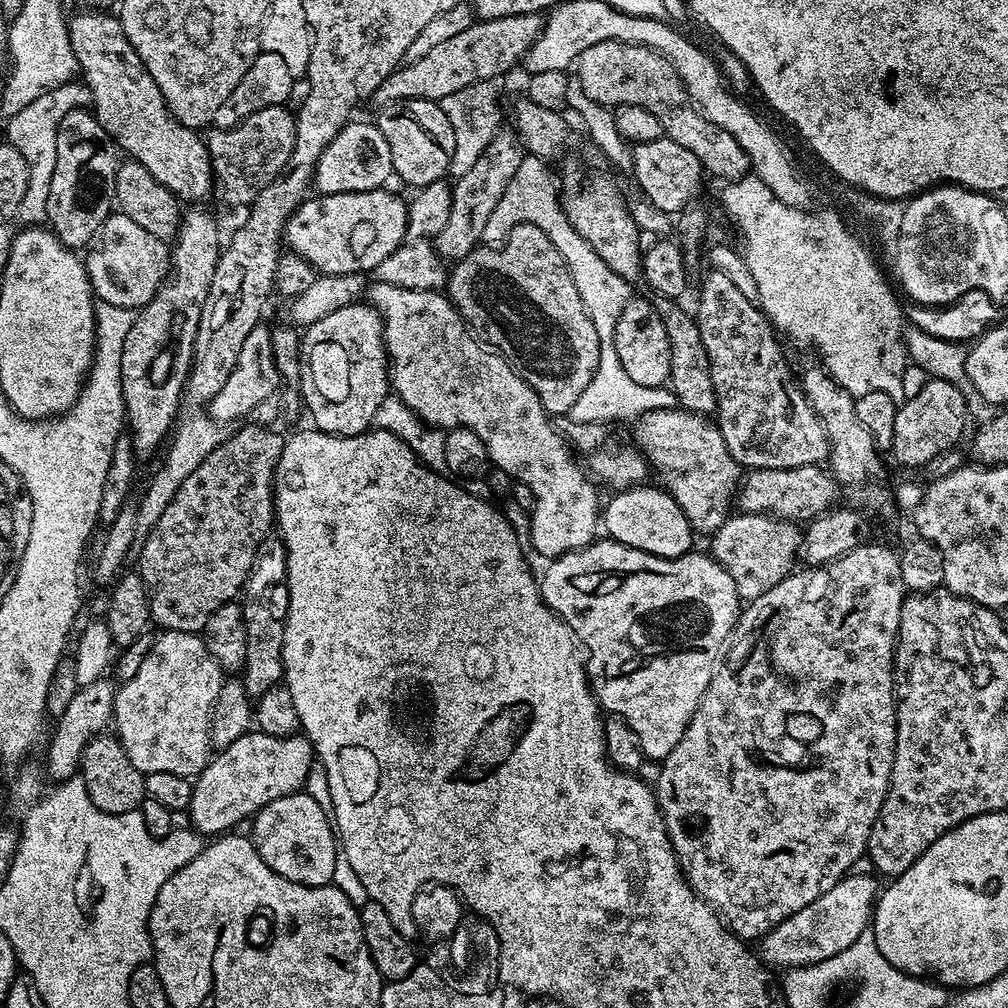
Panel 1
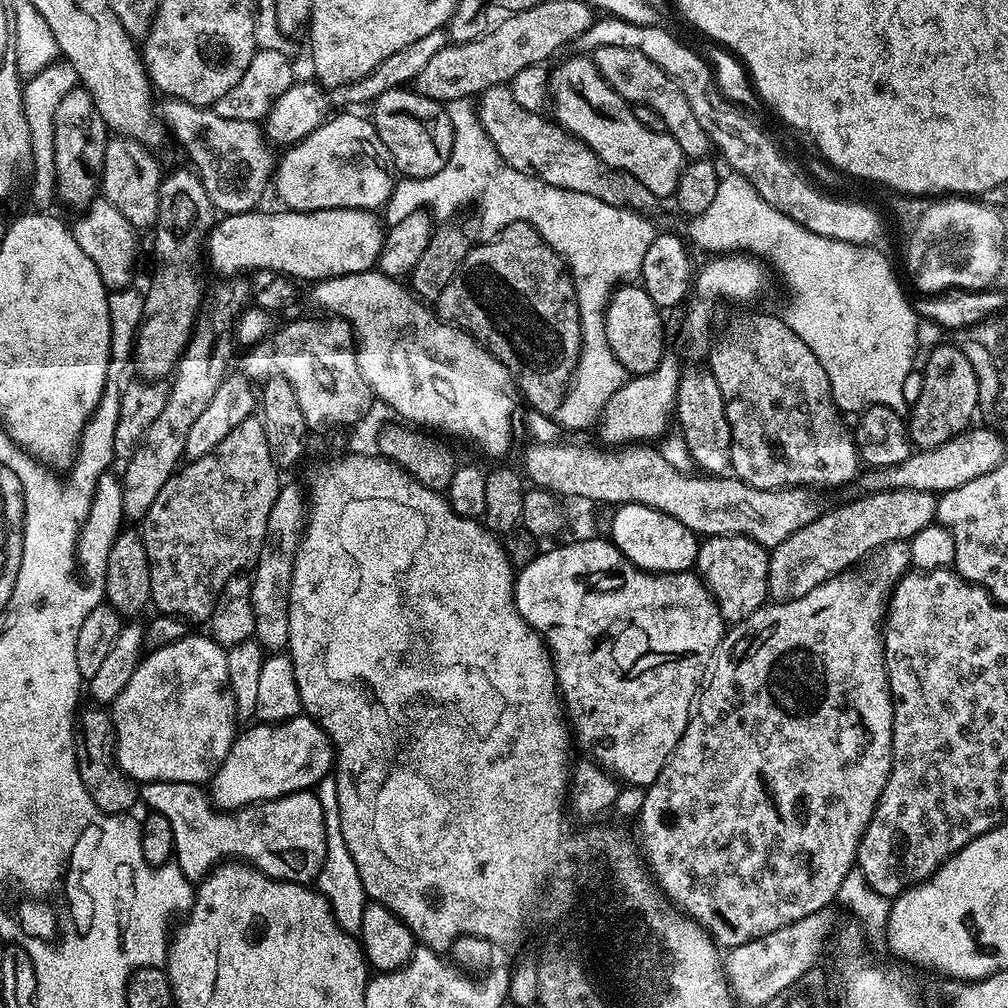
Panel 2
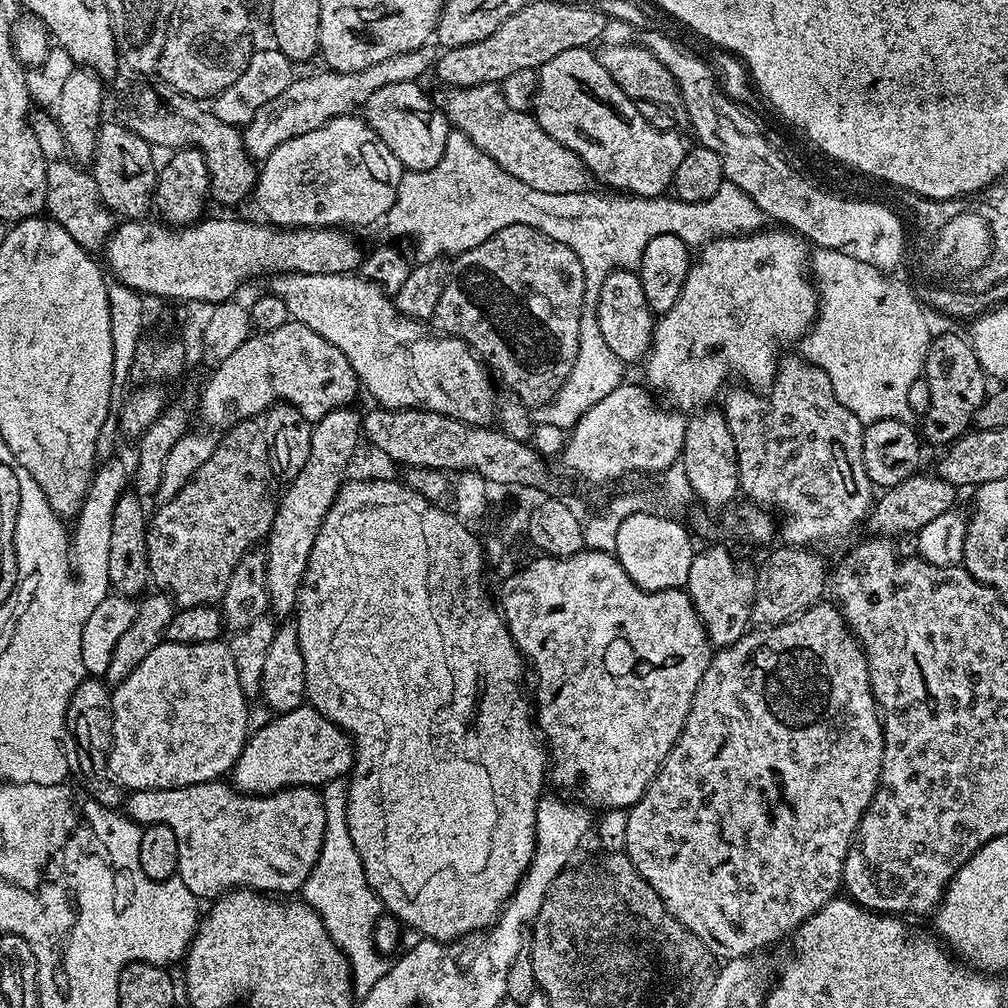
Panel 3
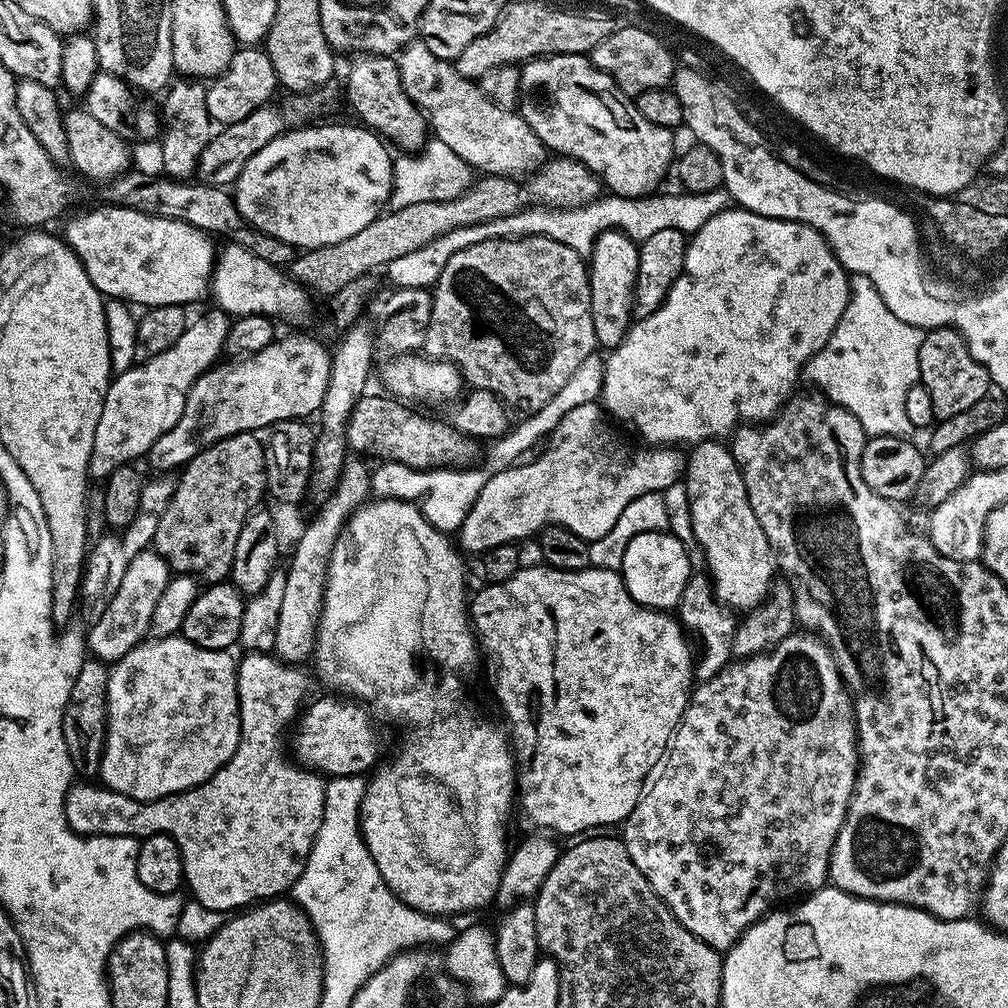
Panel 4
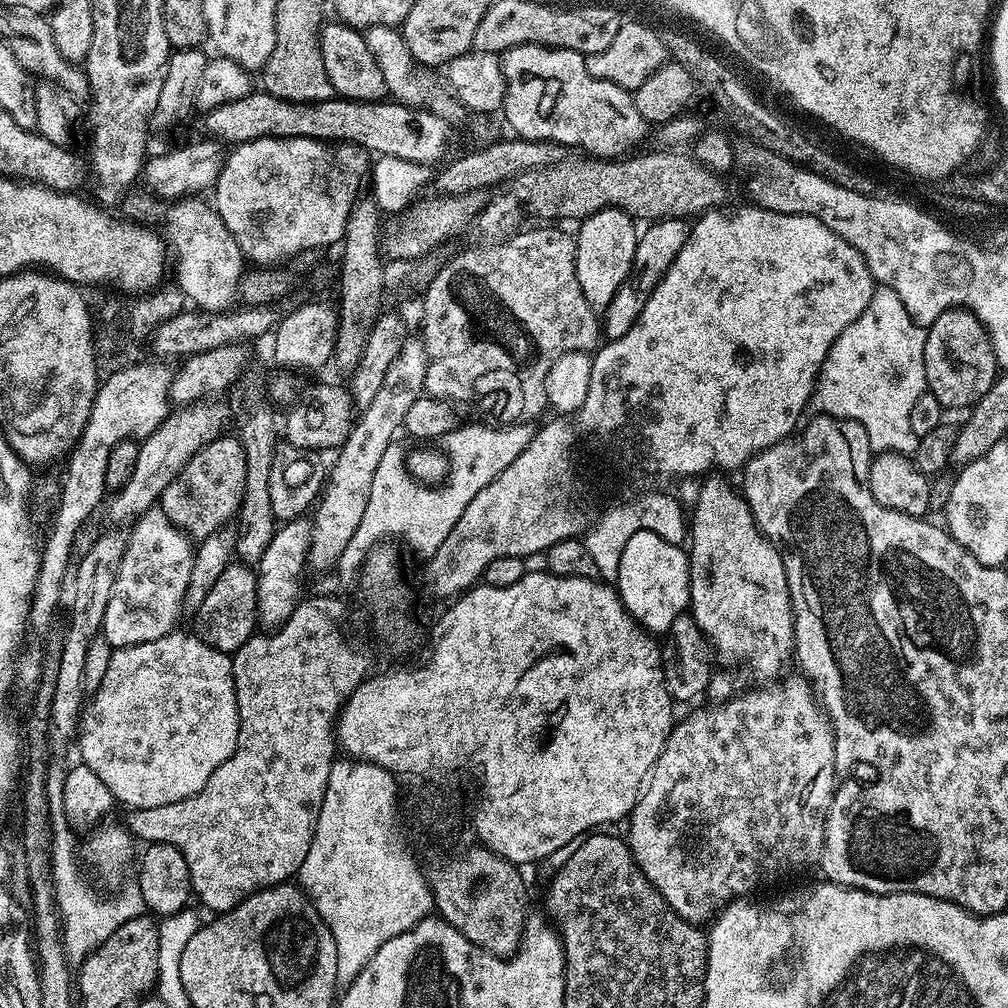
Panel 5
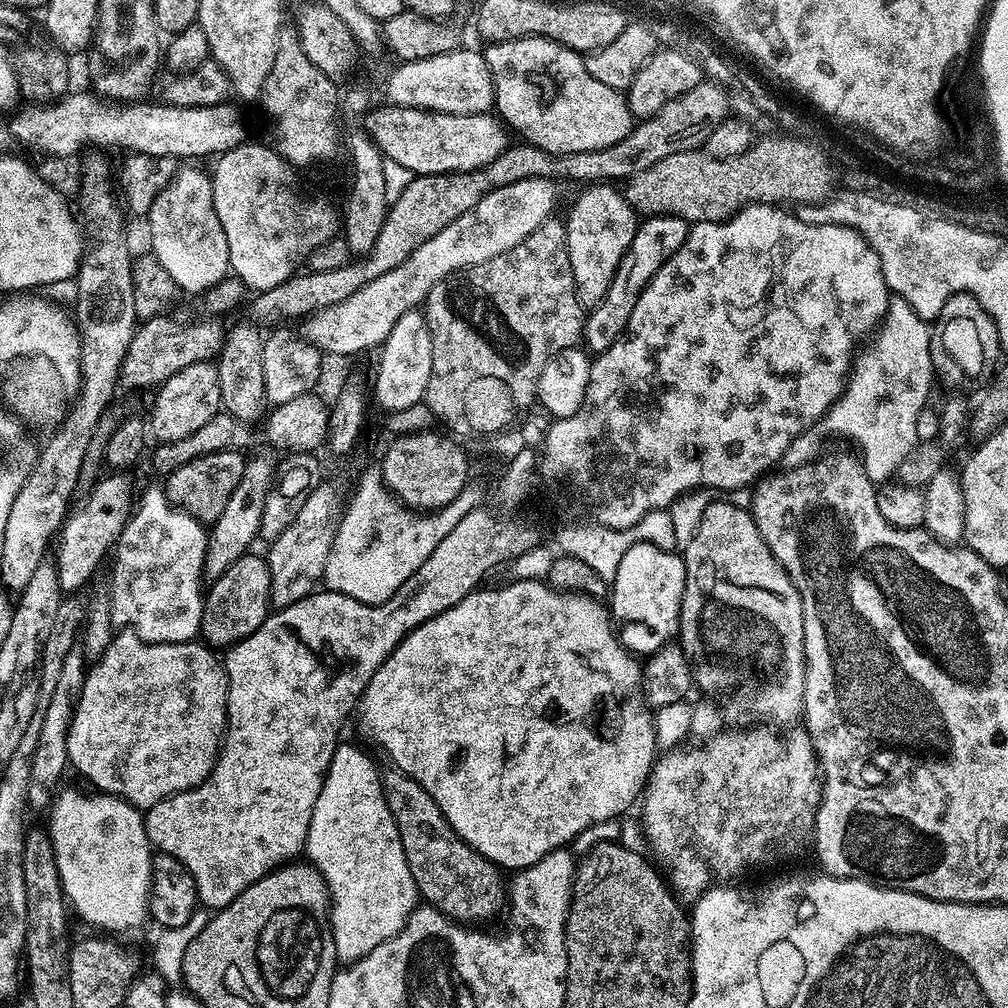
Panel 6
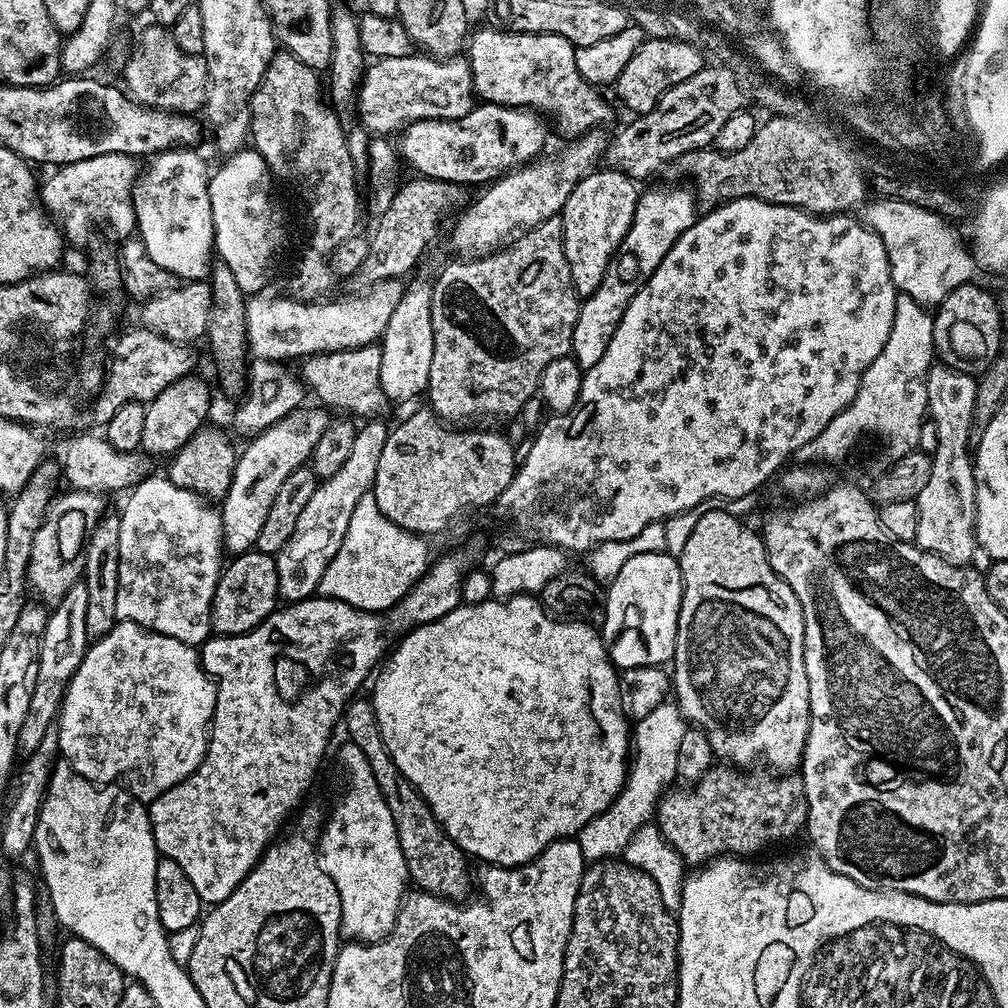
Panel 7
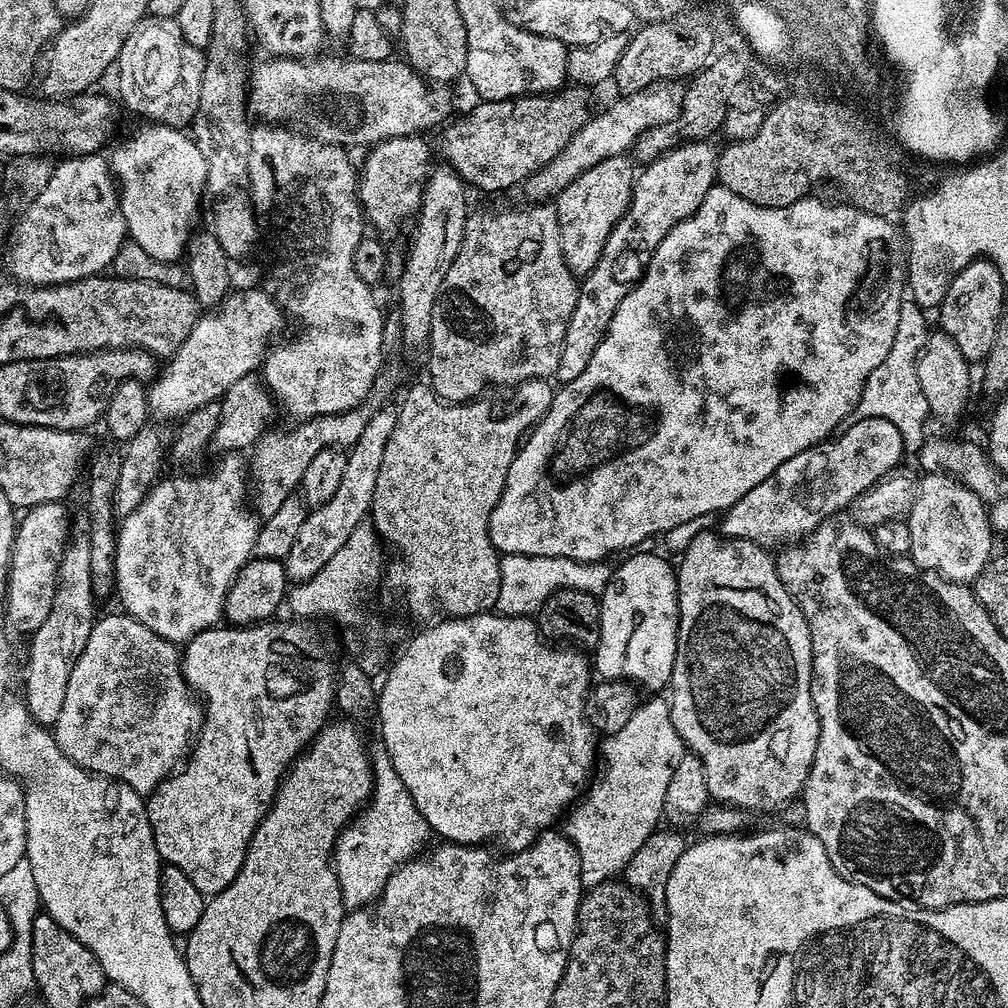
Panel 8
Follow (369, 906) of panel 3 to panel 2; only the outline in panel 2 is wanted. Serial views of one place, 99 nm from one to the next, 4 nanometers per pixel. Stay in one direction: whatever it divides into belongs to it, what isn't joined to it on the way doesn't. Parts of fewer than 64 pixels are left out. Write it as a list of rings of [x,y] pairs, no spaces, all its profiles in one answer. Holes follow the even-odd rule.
[[[335,775],[322,777],[314,791],[322,806],[322,818],[326,822],[326,862],[318,877],[318,890],[328,899],[328,905],[331,906],[336,921],[347,932],[356,934],[362,926],[362,912],[369,899],[364,893],[362,878],[358,878],[358,866],[354,866],[350,850],[346,850],[346,842],[342,838],[342,814],[338,810],[338,786]]]

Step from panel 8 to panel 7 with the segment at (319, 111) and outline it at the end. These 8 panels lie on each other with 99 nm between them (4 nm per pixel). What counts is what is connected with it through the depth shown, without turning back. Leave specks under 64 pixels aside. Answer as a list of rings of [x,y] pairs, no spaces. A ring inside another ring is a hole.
[[[413,54],[373,61],[362,77],[356,110],[360,112],[361,125],[369,133],[386,136],[414,121],[457,120],[465,117],[475,104],[472,67],[467,57],[435,58]]]

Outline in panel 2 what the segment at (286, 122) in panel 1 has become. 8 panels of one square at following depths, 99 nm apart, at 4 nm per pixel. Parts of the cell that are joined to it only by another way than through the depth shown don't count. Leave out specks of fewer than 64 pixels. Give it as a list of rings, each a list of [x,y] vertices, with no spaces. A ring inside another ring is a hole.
[[[171,98],[165,99],[159,105],[158,115],[164,122],[169,133],[176,135],[178,143],[184,147],[191,167],[199,176],[210,202],[216,207],[217,213],[231,214],[233,212],[250,212],[257,207],[264,187],[269,187],[274,176],[274,156],[272,160],[273,145],[270,143],[263,127],[254,120],[235,120],[222,118],[211,107],[199,108],[190,102],[182,102]]]

